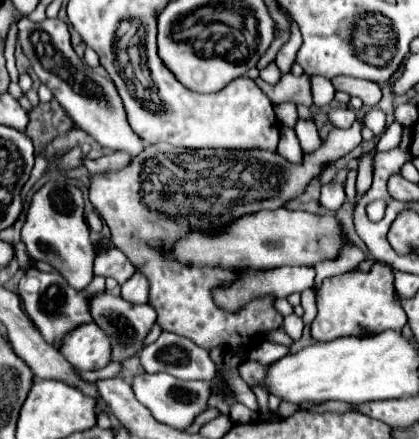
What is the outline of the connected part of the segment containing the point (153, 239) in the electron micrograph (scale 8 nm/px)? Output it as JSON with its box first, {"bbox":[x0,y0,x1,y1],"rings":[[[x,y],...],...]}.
{"bbox":[89,120,363,350],"rings":[[[357,120],[349,130],[331,130],[323,148],[319,148],[315,156],[303,156],[301,164],[291,164],[277,152],[189,150],[187,154],[187,148],[161,142],[145,148],[119,172],[91,176],[89,200],[99,216],[109,224],[113,244],[147,276],[149,304],[157,312],[157,324],[161,330],[185,336],[211,350],[219,344],[229,348],[249,346],[257,334],[281,326],[283,316],[273,308],[271,298],[253,300],[237,314],[225,312],[213,302],[211,290],[235,280],[237,270],[181,266],[165,258],[165,254],[155,252],[155,248],[167,248],[187,228],[215,230],[243,214],[285,206],[287,200],[305,190],[313,176],[323,172],[325,164],[345,156],[361,144],[361,128],[363,122]]]}

